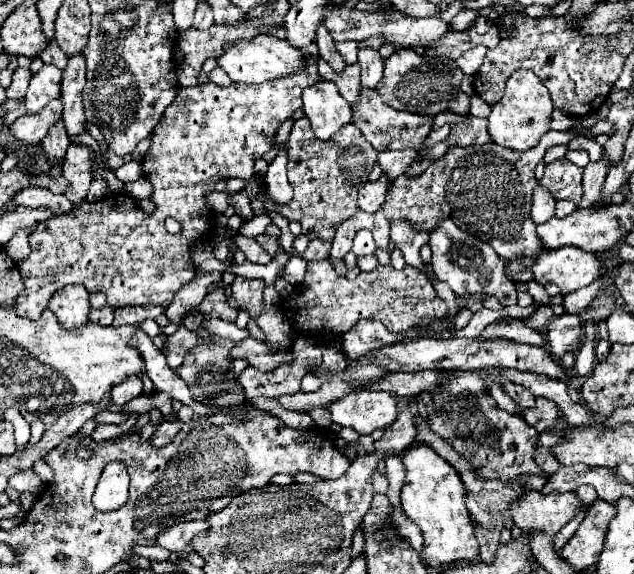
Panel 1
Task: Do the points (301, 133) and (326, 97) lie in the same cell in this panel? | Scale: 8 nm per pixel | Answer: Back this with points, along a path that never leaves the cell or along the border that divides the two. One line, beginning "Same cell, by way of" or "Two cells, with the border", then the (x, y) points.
Two cells, with the border (306, 117), (310, 119), (314, 134), (321, 141), (329, 140), (337, 131), (340, 131), (345, 125), (352, 122)

